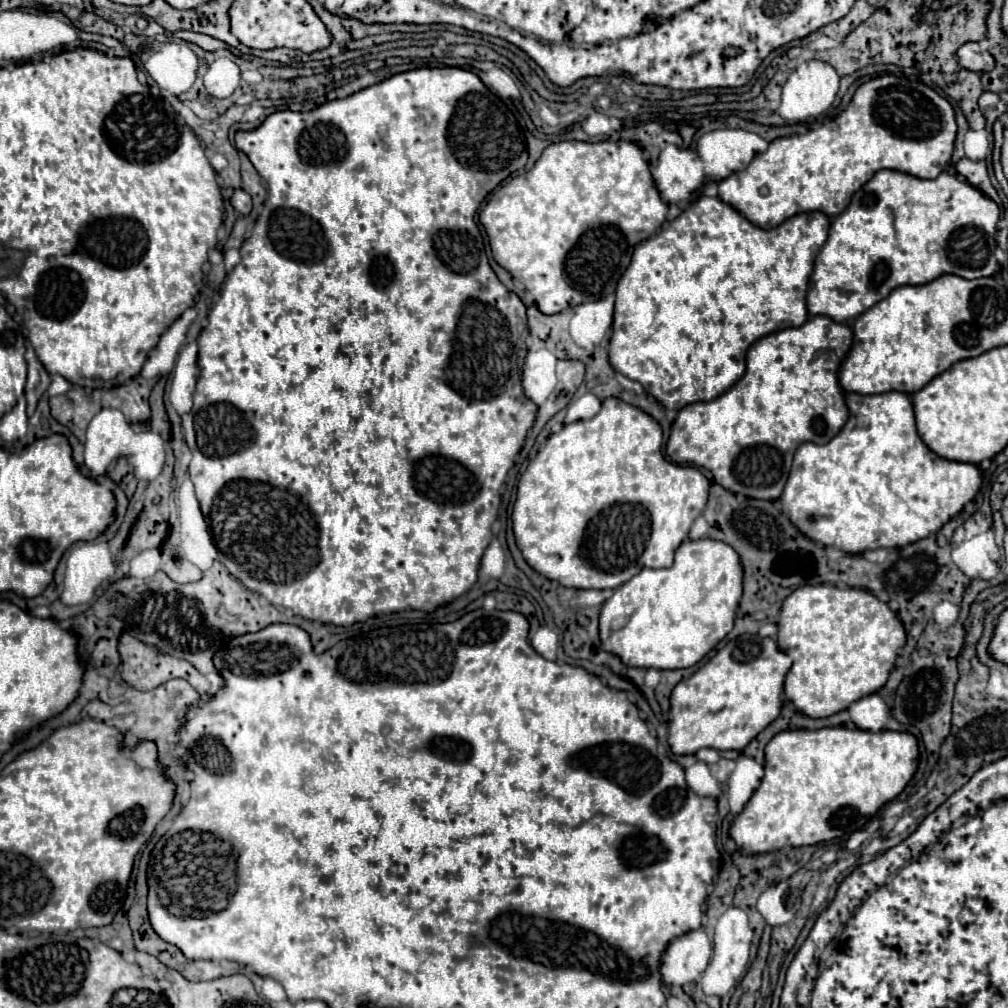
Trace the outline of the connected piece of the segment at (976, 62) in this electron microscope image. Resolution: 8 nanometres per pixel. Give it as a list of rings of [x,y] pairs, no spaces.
[[[964,43],[956,55],[964,69],[970,69],[976,73],[986,73],[994,69],[994,57],[980,43]]]

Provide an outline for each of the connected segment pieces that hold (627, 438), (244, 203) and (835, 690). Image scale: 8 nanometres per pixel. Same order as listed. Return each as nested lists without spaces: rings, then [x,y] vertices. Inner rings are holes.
[[[608,397],[602,401],[602,409],[598,415],[586,421],[574,421],[562,427],[562,431],[550,435],[548,443],[538,451],[538,455],[528,463],[524,475],[518,481],[516,503],[512,509],[512,523],[514,523],[514,537],[516,545],[522,551],[526,563],[538,571],[540,575],[548,577],[550,581],[560,583],[562,587],[576,587],[576,589],[614,589],[626,581],[630,581],[642,567],[670,567],[674,561],[674,551],[686,539],[694,519],[704,511],[708,501],[710,481],[696,469],[696,467],[682,467],[672,461],[666,461],[662,455],[662,429],[654,417],[644,413],[642,409],[624,403],[622,399]]]
[[[234,189],[234,195],[232,195],[232,205],[234,209],[240,213],[240,215],[248,215],[252,211],[252,197],[242,191],[242,189]]]
[[[836,585],[798,587],[786,597],[778,617],[778,645],[794,659],[794,665],[784,681],[784,693],[800,713],[808,717],[830,717],[884,687],[904,643],[906,631],[902,621],[888,603],[870,595],[870,591],[858,587],[840,589]]]

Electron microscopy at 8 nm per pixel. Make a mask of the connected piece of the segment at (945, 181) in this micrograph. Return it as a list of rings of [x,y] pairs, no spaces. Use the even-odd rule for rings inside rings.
[[[878,171],[860,191],[854,193],[852,203],[830,227],[828,241],[816,257],[814,273],[810,277],[806,299],[808,313],[826,315],[844,323],[856,319],[866,309],[888,297],[892,289],[902,285],[924,285],[944,273],[960,275],[964,279],[990,277],[998,269],[994,255],[998,217],[1000,209],[990,197],[952,173],[940,173],[936,179],[918,179],[900,171]]]

